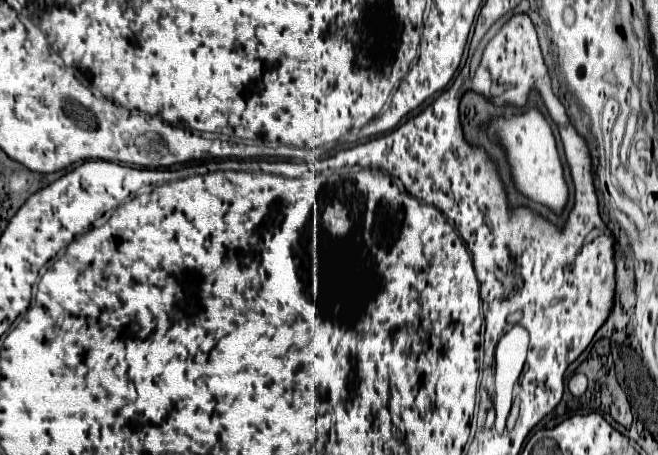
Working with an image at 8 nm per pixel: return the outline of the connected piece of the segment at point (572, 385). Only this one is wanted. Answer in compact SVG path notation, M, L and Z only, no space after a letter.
M576 373L576 375L568 381L568 389L570 389L570 393L576 395L576 397L584 395L586 387L588 387L588 381L586 381L586 375L582 375L582 373Z

